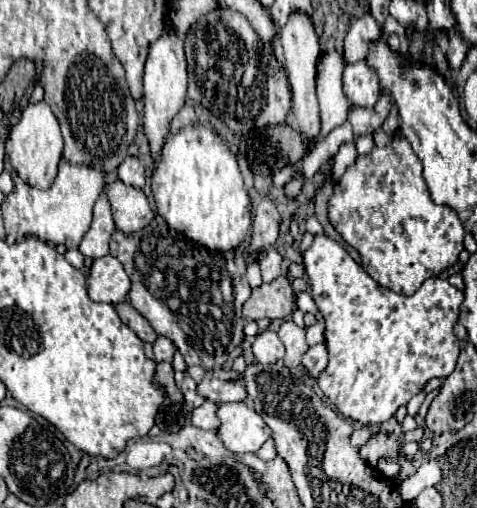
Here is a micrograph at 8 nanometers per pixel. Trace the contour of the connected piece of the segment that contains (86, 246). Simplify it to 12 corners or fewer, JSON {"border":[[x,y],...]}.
{"border":[[106,194],[94,204],[92,226],[82,238],[80,252],[86,258],[108,254],[114,232]]}

